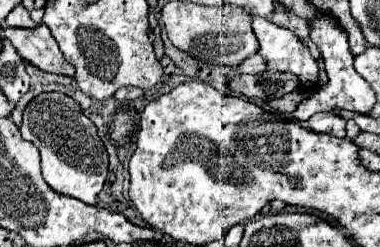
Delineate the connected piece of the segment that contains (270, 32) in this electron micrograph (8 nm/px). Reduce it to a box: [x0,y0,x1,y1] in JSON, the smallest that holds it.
[252,16,318,90]

